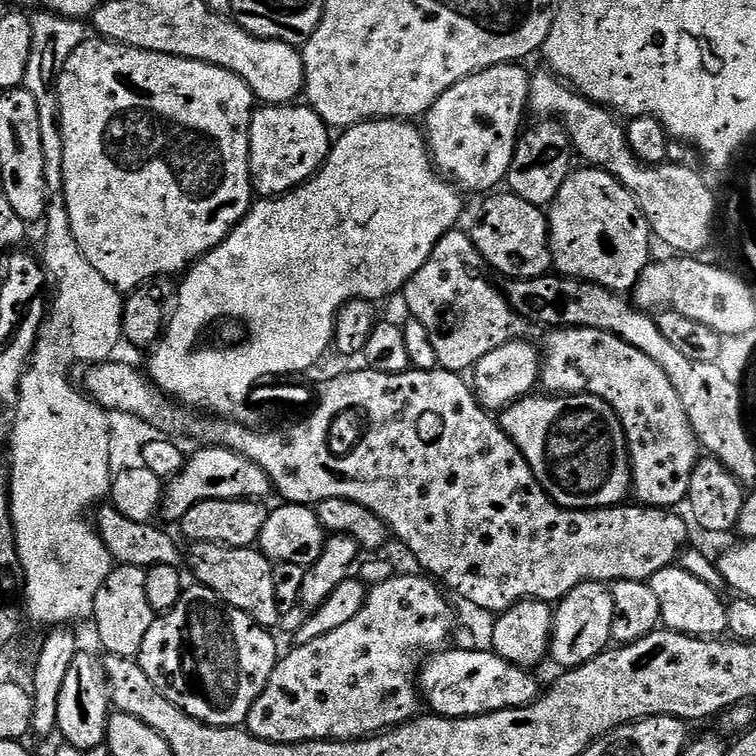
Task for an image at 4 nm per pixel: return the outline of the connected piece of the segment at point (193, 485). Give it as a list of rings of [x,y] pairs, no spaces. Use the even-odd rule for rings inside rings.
[[[204,446],[187,457],[184,471],[174,479],[167,481],[162,501],[162,516],[172,522],[178,522],[190,510],[190,506],[198,506],[198,502],[211,500],[258,500],[264,496],[272,496],[274,489],[266,470],[254,462],[250,462],[242,454],[229,448]]]

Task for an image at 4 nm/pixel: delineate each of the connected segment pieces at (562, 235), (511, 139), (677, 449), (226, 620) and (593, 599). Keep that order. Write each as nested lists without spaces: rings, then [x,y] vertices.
[[[591,166],[573,171],[572,175],[562,182],[562,190],[547,205],[546,219],[548,222],[548,251],[550,264],[562,276],[573,276],[576,280],[588,280],[603,288],[610,288],[621,294],[632,290],[639,282],[639,276],[650,263],[652,230],[646,222],[646,214],[638,206],[634,194],[626,190],[609,172]]]
[[[516,62],[483,68],[481,72],[462,78],[450,86],[450,90],[446,90],[446,94],[442,94],[438,102],[430,106],[430,110],[422,117],[422,131],[428,141],[428,150],[432,153],[432,163],[441,176],[461,189],[469,188],[472,192],[483,194],[499,189],[496,187],[499,184],[501,187],[507,181],[516,141],[520,139],[522,125],[525,123],[523,120],[528,107],[529,79],[529,69],[524,69],[524,66]]]
[[[556,328],[542,343],[542,367],[539,383],[544,384],[543,391],[548,394],[574,396],[578,392],[586,392],[589,396],[602,398],[618,414],[620,424],[624,428],[624,437],[628,443],[628,459],[632,461],[632,492],[641,505],[649,508],[675,509],[688,499],[690,490],[690,474],[694,474],[694,466],[701,459],[702,449],[690,426],[690,418],[686,418],[686,410],[682,406],[682,398],[678,398],[678,390],[674,390],[670,378],[658,362],[646,358],[642,350],[622,342],[615,336],[593,328]]]
[[[188,586],[169,612],[153,619],[150,630],[146,630],[146,639],[142,642],[138,659],[150,682],[154,682],[154,686],[158,686],[158,690],[162,690],[162,694],[174,702],[174,706],[215,728],[238,728],[247,721],[254,702],[258,702],[262,690],[266,690],[270,674],[276,668],[278,651],[272,635],[254,618],[214,594],[214,590]]]
[[[591,580],[574,586],[574,590],[570,590],[570,594],[560,599],[554,608],[550,660],[553,660],[560,670],[577,668],[590,662],[613,643],[613,622],[614,598],[607,583]]]

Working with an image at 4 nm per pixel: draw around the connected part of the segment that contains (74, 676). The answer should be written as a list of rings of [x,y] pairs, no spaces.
[[[84,650],[77,651],[62,694],[58,694],[58,718],[56,732],[69,748],[77,748],[82,754],[101,747],[108,739],[108,718],[113,711],[112,693],[108,690],[108,676],[104,672],[101,657],[91,656]]]

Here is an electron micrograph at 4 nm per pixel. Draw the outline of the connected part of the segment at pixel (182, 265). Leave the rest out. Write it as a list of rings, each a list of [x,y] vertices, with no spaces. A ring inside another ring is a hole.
[[[86,38],[80,43],[78,50],[66,58],[66,66],[62,66],[62,74],[58,78],[60,125],[64,143],[64,197],[74,238],[78,238],[82,254],[86,254],[86,262],[90,262],[90,266],[94,266],[94,270],[98,270],[98,274],[102,274],[102,278],[110,282],[115,291],[127,294],[148,280],[172,278],[175,272],[180,274],[191,268],[200,257],[218,247],[252,207],[254,193],[248,155],[254,97],[250,86],[242,82],[238,74],[222,66],[132,48],[129,44],[115,44],[113,40],[95,39]]]

